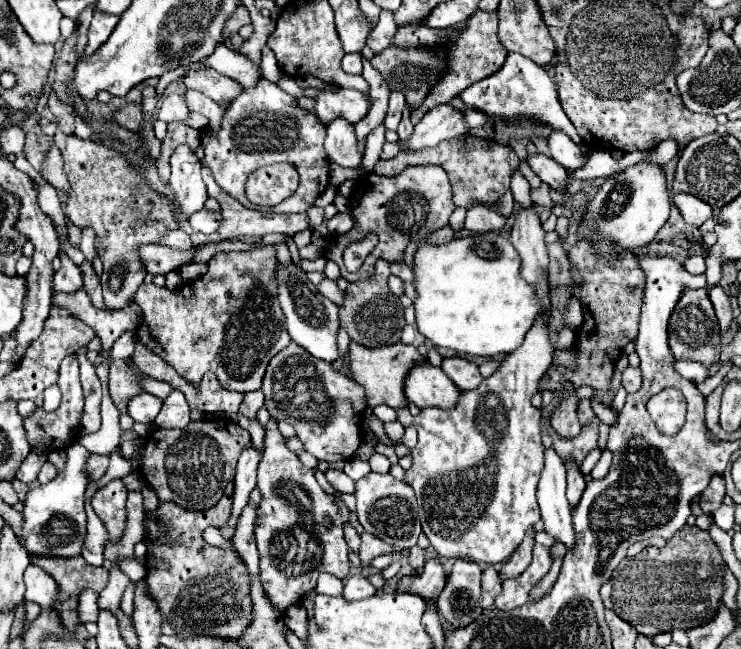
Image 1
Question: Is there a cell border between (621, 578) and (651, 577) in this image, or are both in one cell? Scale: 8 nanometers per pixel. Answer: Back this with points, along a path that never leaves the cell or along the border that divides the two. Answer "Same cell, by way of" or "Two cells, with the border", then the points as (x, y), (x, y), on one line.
Same cell, by way of (635, 572)

